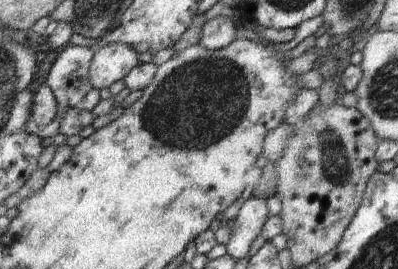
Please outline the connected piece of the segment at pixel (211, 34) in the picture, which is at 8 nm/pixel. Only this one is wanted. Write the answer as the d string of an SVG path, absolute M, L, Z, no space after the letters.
M218 16L205 21L197 44L215 51L226 48L236 39L236 27L232 18Z

